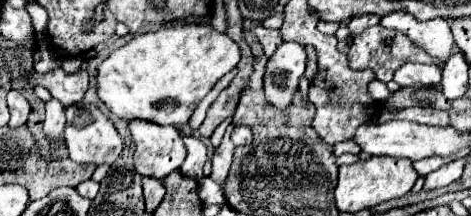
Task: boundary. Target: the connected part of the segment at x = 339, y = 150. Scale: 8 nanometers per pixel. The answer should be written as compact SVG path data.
M348 139L348 141L342 141L342 143L334 145L334 153L336 153L336 157L340 157L342 153L354 153L354 155L358 155L360 147L352 139Z

